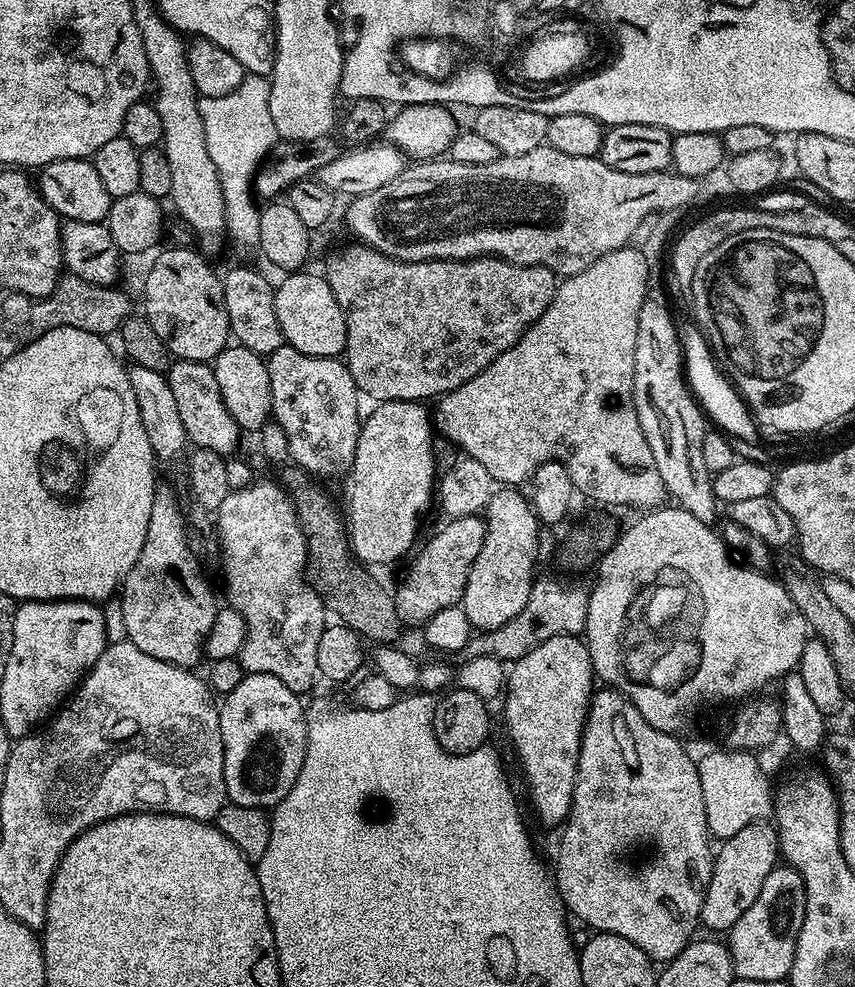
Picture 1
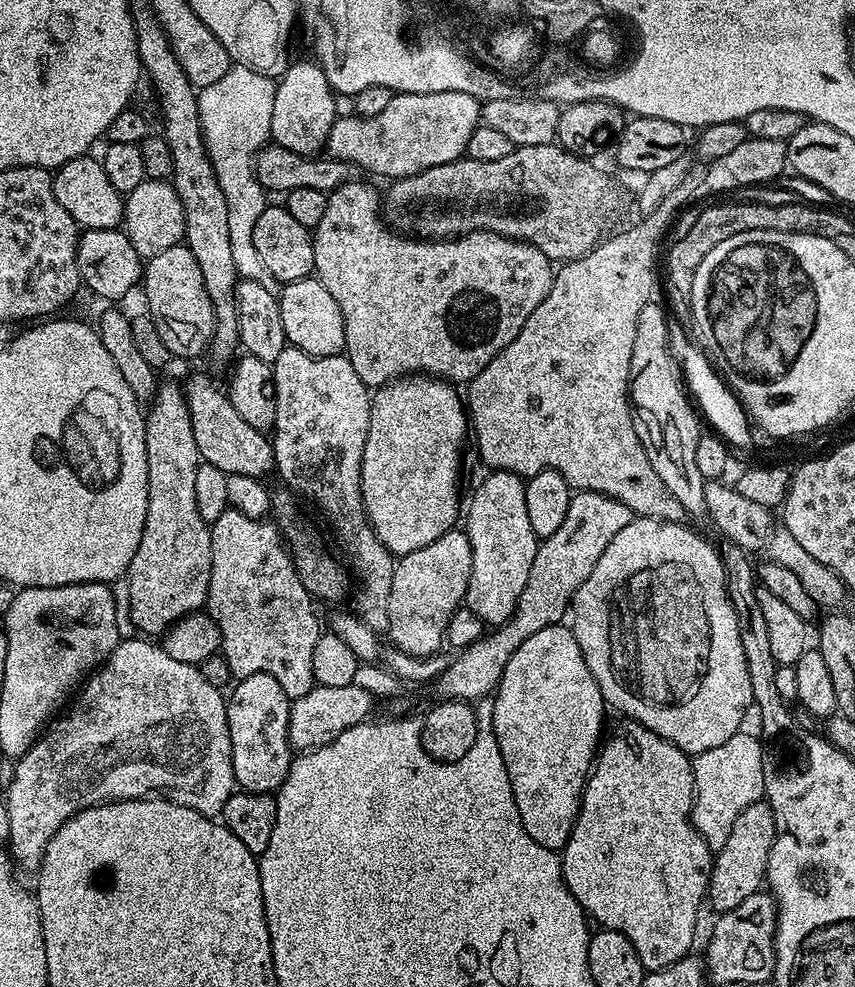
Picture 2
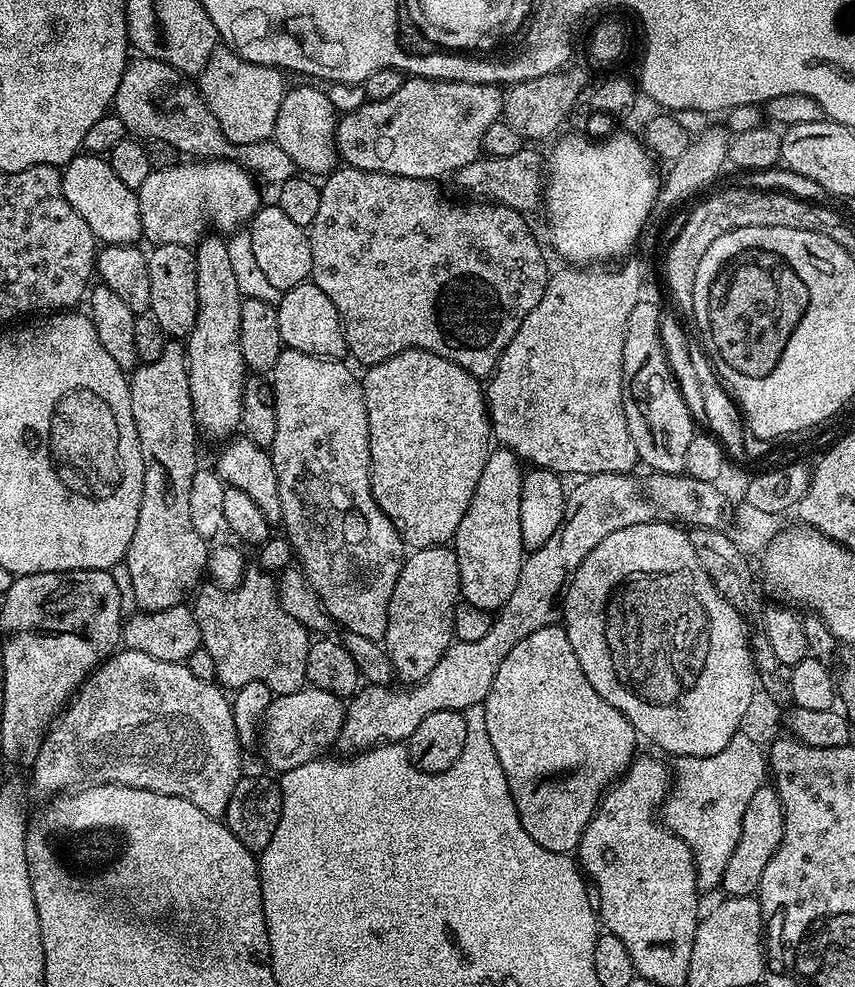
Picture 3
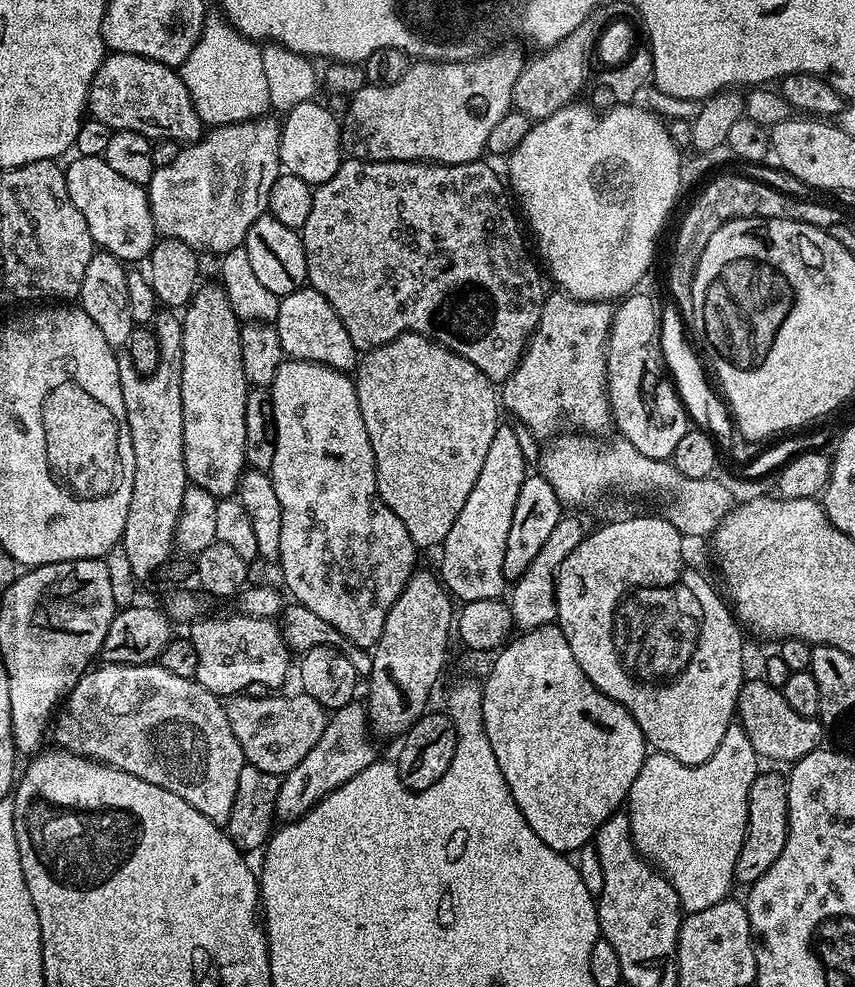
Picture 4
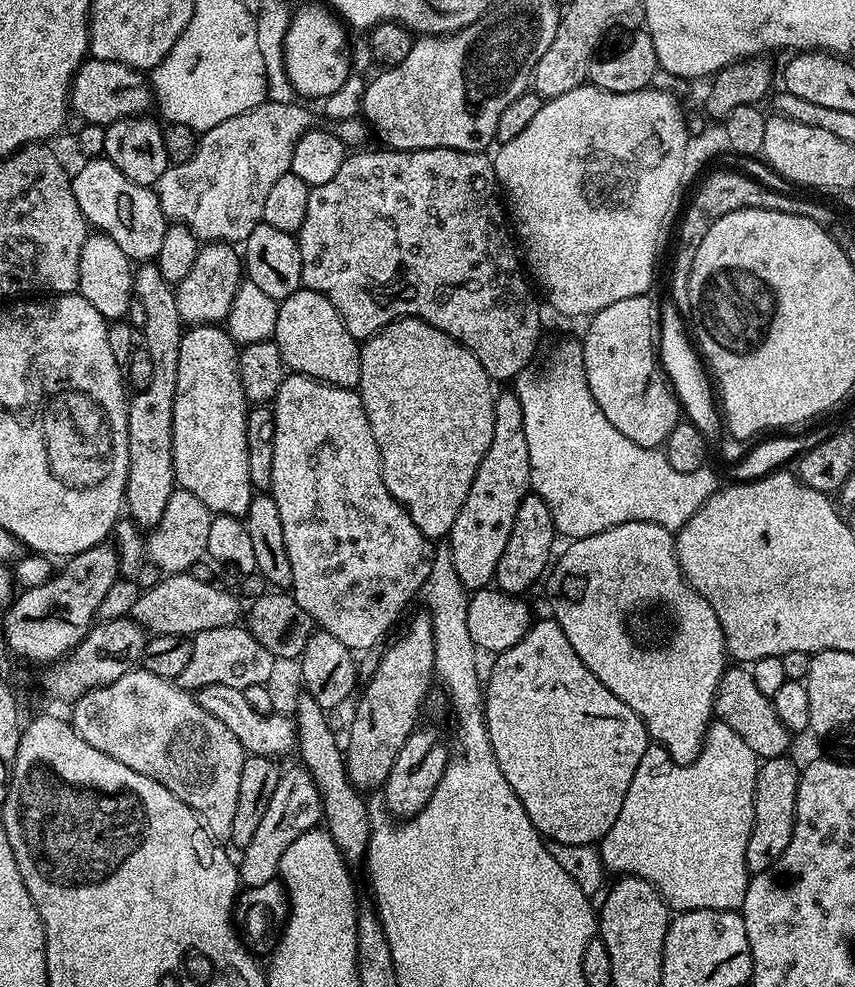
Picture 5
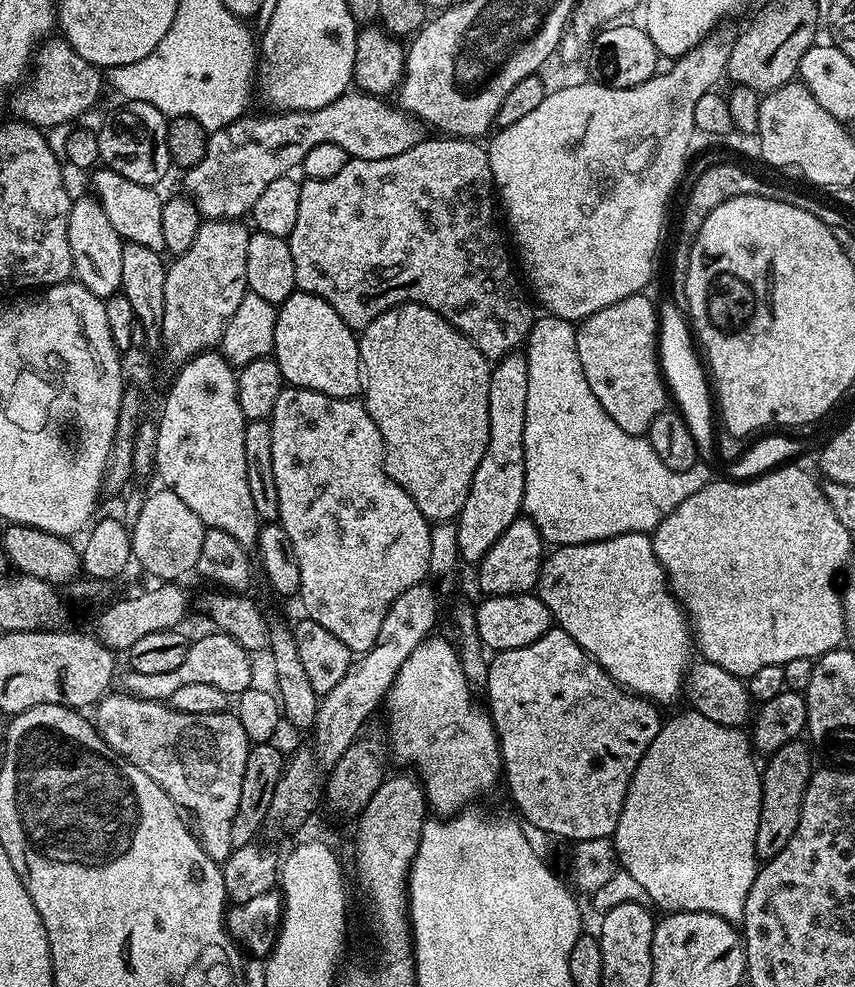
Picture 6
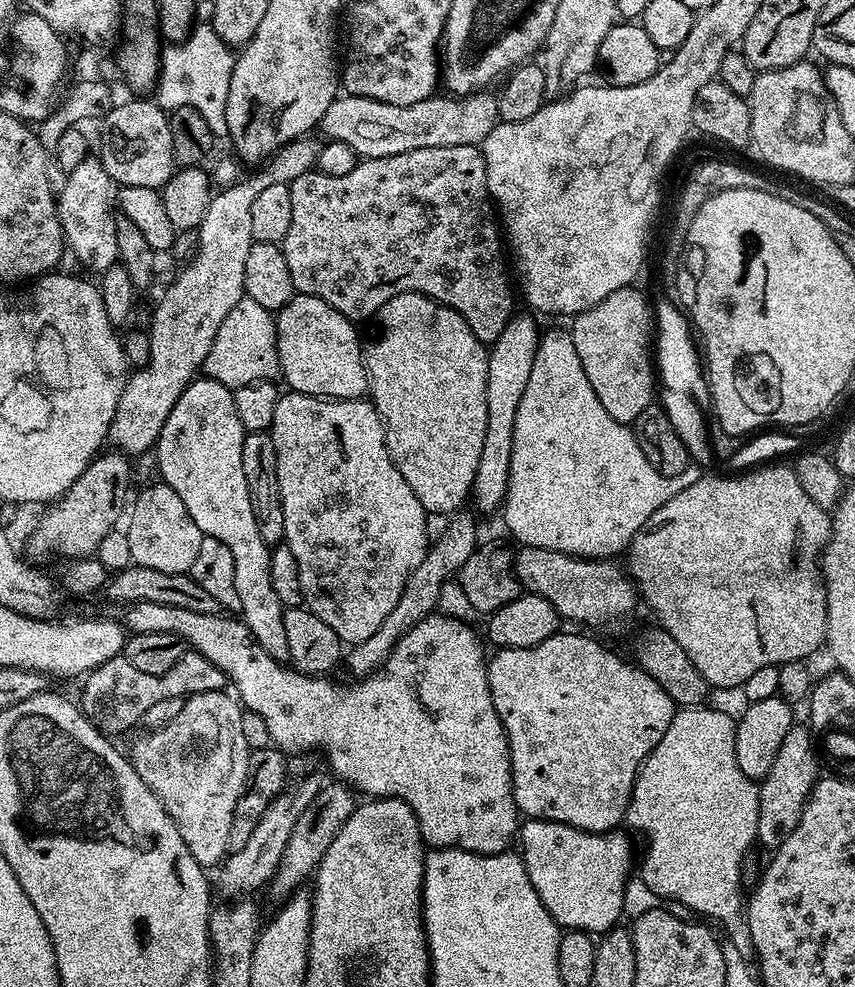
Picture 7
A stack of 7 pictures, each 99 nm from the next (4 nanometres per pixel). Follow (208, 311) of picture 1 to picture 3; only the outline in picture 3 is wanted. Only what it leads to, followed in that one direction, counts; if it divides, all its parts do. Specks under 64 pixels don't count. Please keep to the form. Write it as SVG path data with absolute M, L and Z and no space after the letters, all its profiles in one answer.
M158 244L147 253L150 270L150 315L162 326L165 337L186 338L198 318L196 254L187 244Z

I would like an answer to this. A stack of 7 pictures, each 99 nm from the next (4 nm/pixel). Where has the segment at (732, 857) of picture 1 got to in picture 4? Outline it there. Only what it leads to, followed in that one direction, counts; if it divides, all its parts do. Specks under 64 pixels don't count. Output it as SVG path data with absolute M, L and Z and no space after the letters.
M757 771L754 782L750 786L748 799L748 829L742 842L742 850L738 854L738 862L734 862L735 883L750 886L774 866L778 854L782 854L782 846L786 846L788 837L788 781L776 772Z

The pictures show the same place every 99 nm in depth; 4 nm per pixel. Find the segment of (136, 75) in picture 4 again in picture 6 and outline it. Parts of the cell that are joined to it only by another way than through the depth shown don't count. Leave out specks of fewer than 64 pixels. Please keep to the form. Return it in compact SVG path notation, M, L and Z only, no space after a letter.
M49 38L37 48L34 67L26 83L15 89L10 108L20 115L17 117L23 123L49 130L48 128L56 128L59 124L71 125L76 122L71 120L86 115L99 102L103 88L106 88L106 84L102 79L101 69L86 62L86 58L82 58L82 54L74 51L63 38Z

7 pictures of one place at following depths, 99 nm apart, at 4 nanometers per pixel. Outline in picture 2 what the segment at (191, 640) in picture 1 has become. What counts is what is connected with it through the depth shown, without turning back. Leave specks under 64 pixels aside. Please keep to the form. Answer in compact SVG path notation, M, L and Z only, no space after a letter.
M161 383L157 387L155 396L146 408L144 429L148 459L146 526L142 530L142 542L128 567L126 579L130 586L130 618L134 618L134 626L145 637L156 638L183 616L199 612L207 605L212 565L212 530L209 521L198 514L198 502L194 502L194 482L202 461L198 442L194 442L194 426L190 426L188 403L179 383Z

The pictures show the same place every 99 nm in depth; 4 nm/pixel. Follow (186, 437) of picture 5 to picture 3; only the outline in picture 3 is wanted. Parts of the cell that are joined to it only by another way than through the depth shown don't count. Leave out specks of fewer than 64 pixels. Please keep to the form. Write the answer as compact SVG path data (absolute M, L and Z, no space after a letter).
M205 235L204 239L195 245L194 251L196 254L196 277L198 278L198 318L194 322L194 330L186 337L190 398L192 399L197 429L203 435L205 432L206 435L223 441L225 438L231 437L240 428L240 419L242 418L242 398L244 397L246 379L242 346L238 334L242 297L238 290L238 281L234 278L232 263L230 263L228 241L223 235Z

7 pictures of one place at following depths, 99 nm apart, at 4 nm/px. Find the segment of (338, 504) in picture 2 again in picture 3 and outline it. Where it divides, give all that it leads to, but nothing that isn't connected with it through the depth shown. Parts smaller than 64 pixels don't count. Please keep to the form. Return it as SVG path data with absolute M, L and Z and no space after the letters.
M285 348L281 352L278 362L270 373L270 383L272 385L272 393L276 399L276 413L278 414L278 430L274 430L274 442L271 446L272 461L274 462L274 474L278 474L278 498L282 502L282 514L280 515L282 521L282 532L283 535L287 537L290 547L292 548L292 555L294 557L295 563L298 565L301 572L304 573L305 579L308 580L308 585L312 587L313 591L316 592L318 598L322 602L322 606L327 612L332 616L333 621L337 625L341 624L341 629L353 632L354 634L362 634L366 638L371 640L383 641L384 631L386 630L386 622L388 621L388 603L390 598L394 594L394 582L398 582L398 574L402 570L404 561L406 559L406 545L404 539L400 536L400 532L394 525L392 525L392 520L380 509L378 502L374 498L372 493L372 463L370 462L370 442L368 441L368 419L366 418L366 402L364 401L364 385L362 383L361 377L359 375L355 376L350 369L344 365L345 361L340 358L325 358L323 356L311 356L310 354L302 354L298 350L293 348Z

